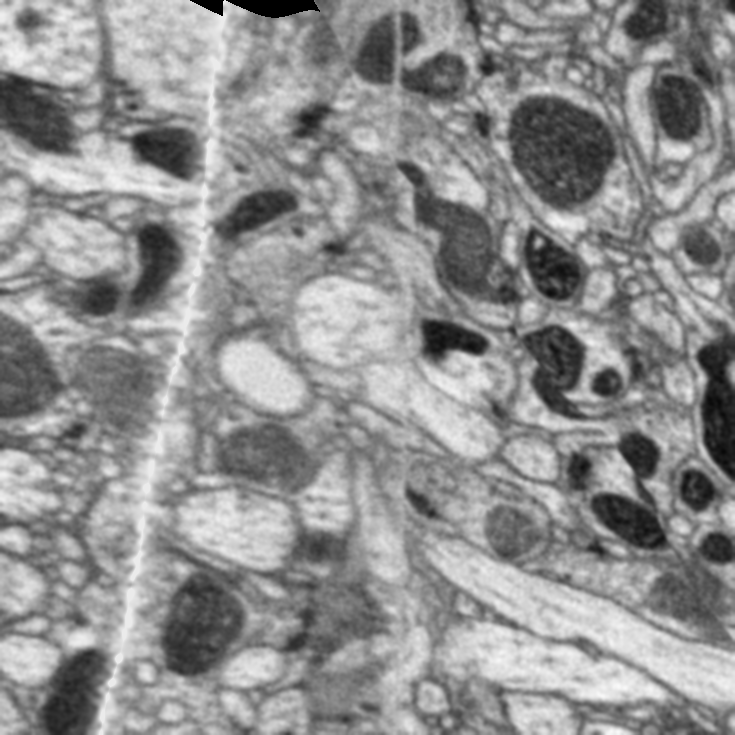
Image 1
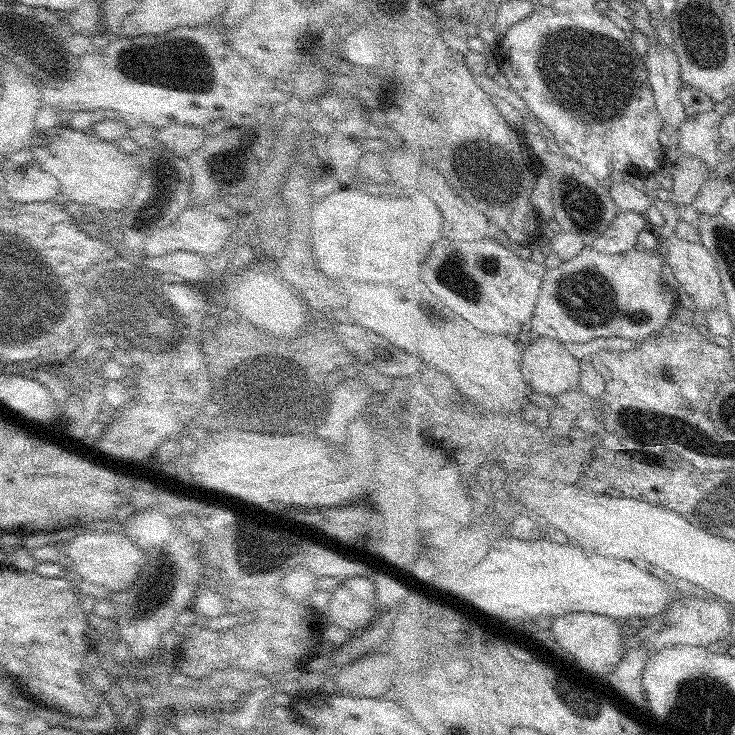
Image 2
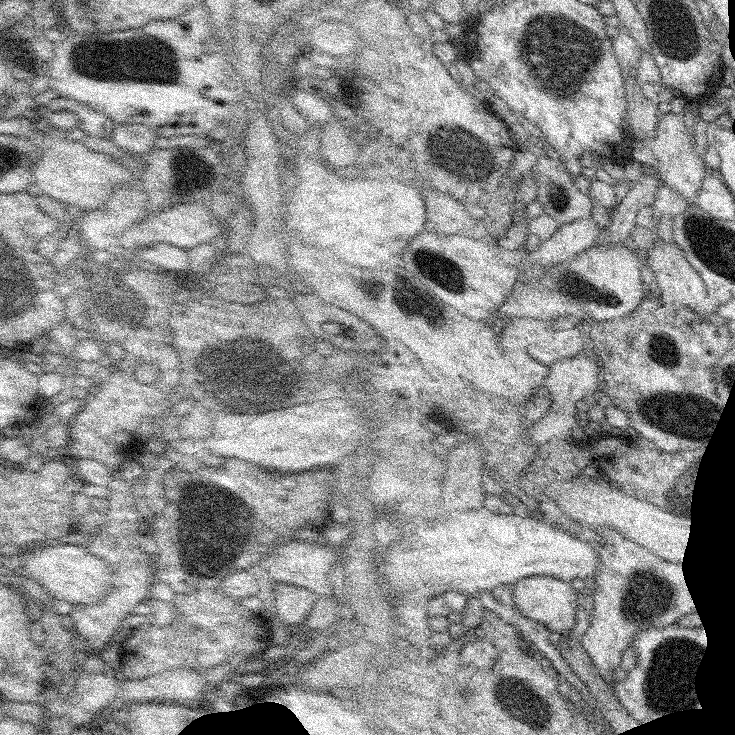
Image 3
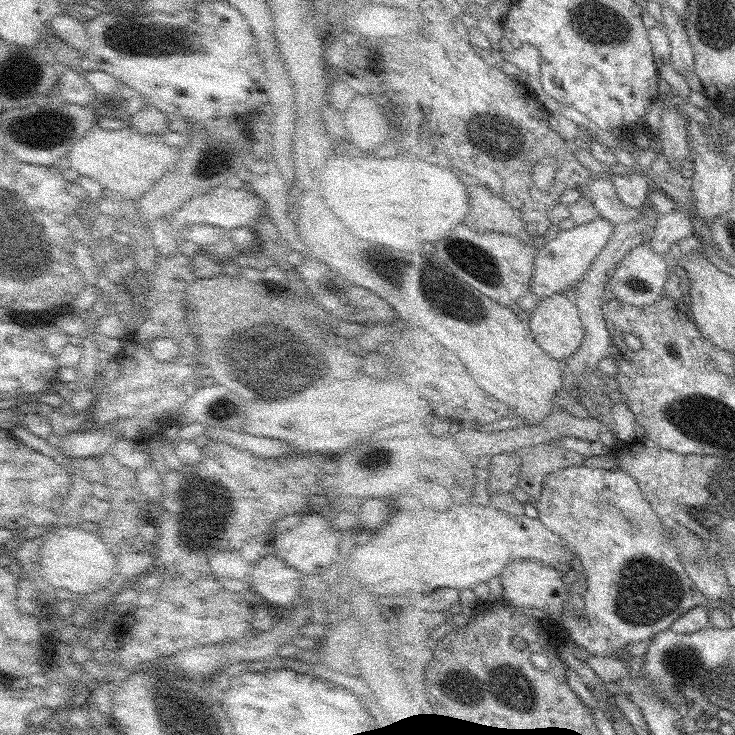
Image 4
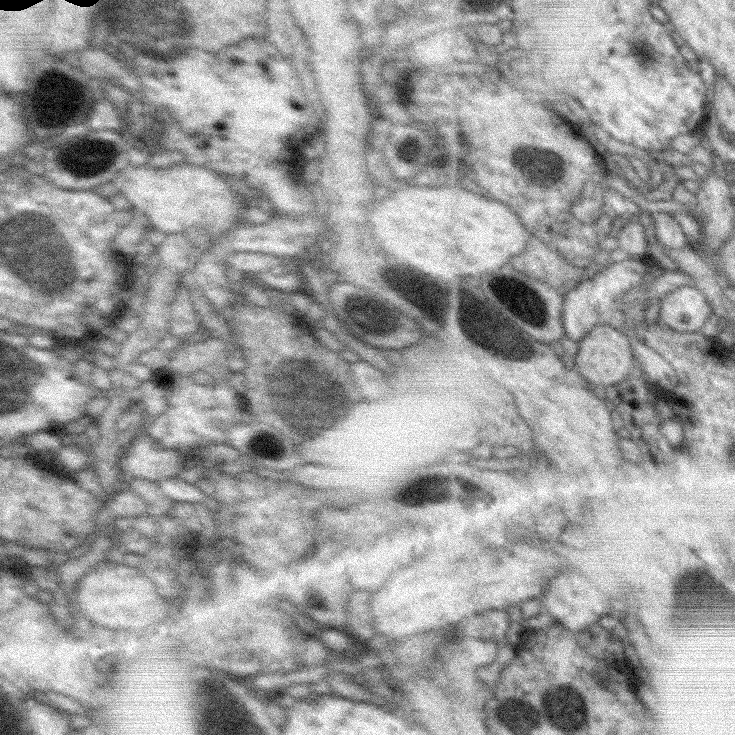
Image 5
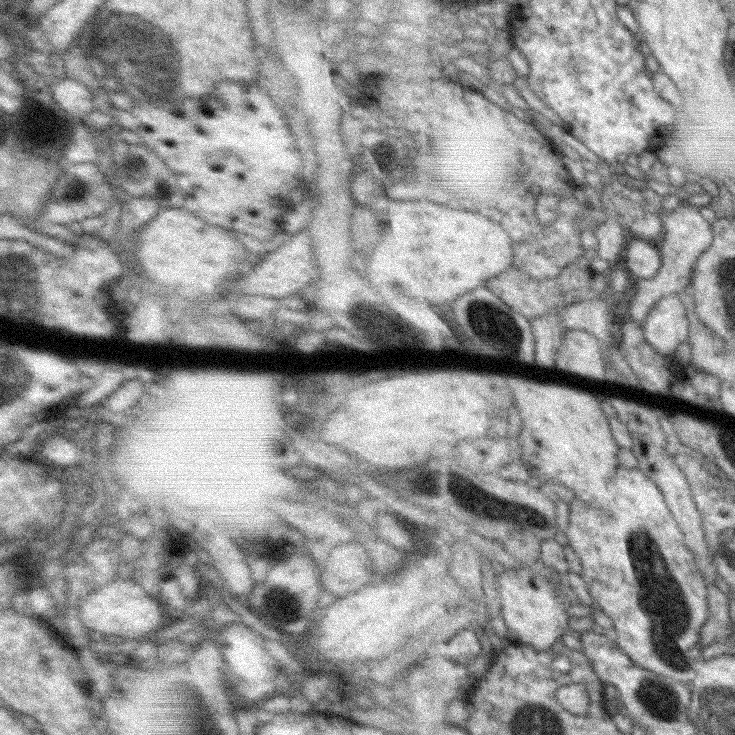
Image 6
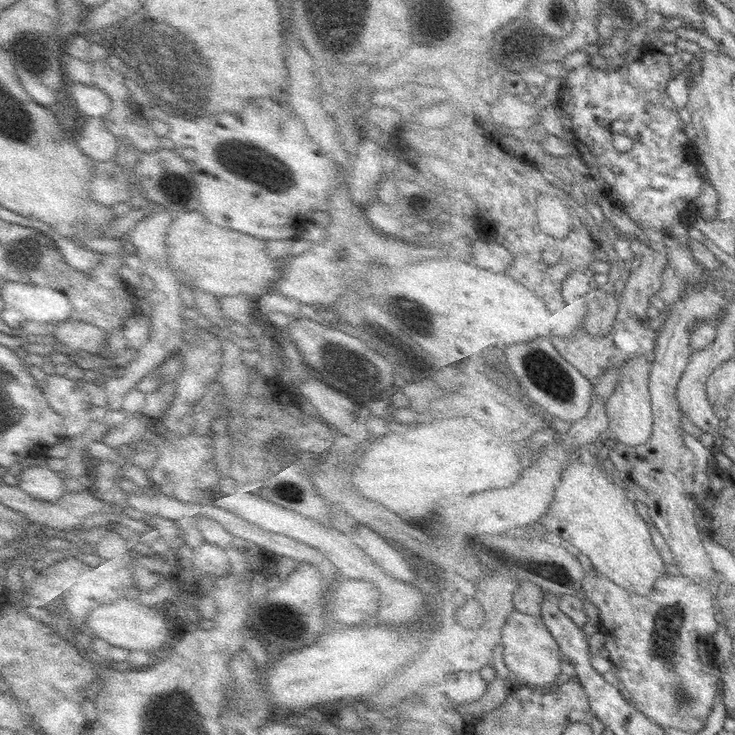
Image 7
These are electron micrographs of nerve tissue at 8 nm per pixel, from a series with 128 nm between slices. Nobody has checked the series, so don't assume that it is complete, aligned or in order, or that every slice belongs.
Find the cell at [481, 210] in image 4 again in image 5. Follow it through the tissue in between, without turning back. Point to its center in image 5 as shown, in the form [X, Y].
[541, 262]

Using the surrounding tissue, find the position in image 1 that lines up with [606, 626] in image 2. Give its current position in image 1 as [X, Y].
[548, 705]

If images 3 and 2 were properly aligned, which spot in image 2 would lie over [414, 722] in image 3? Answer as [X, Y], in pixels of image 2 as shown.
[464, 713]

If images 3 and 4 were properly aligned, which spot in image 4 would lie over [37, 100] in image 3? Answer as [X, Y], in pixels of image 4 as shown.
[69, 75]

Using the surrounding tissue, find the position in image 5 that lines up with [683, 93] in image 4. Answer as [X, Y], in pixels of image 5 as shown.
[722, 126]

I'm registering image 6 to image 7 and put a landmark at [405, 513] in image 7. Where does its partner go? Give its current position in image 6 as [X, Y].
[391, 462]

